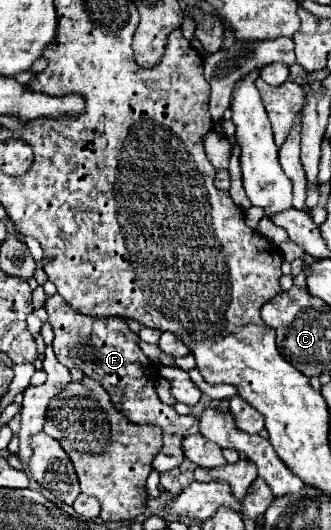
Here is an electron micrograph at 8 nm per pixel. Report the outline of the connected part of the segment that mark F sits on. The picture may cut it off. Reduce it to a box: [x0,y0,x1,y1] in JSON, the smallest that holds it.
[45,293,195,473]

